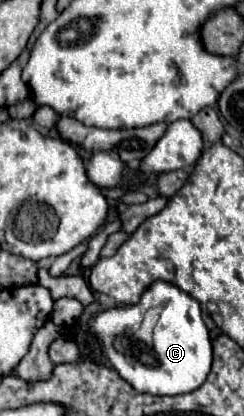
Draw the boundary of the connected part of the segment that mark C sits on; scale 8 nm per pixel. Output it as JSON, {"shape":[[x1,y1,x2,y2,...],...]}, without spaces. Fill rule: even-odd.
{"shape":[[155,280,145,288,141,300,129,308,131,308,131,316,135,316,135,324,127,326,125,332,121,332,113,340,115,350,121,352,135,370,137,378,131,378,129,384,137,392,147,392,153,396,175,396,197,390,205,382,213,358,209,330,203,322,199,302,181,288,177,288,175,284,165,280],[155,306,159,306,161,312,153,328,153,334,151,338,139,338,137,332,143,324,143,316,149,308]]}

